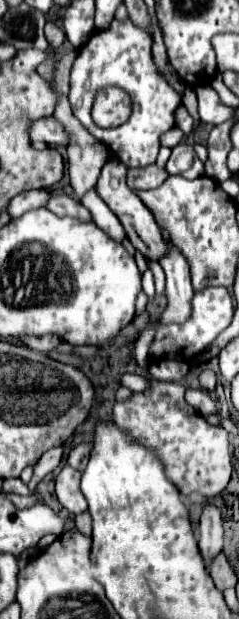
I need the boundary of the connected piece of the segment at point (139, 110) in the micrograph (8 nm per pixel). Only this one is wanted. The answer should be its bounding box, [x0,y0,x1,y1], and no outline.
[70,20,182,168]

